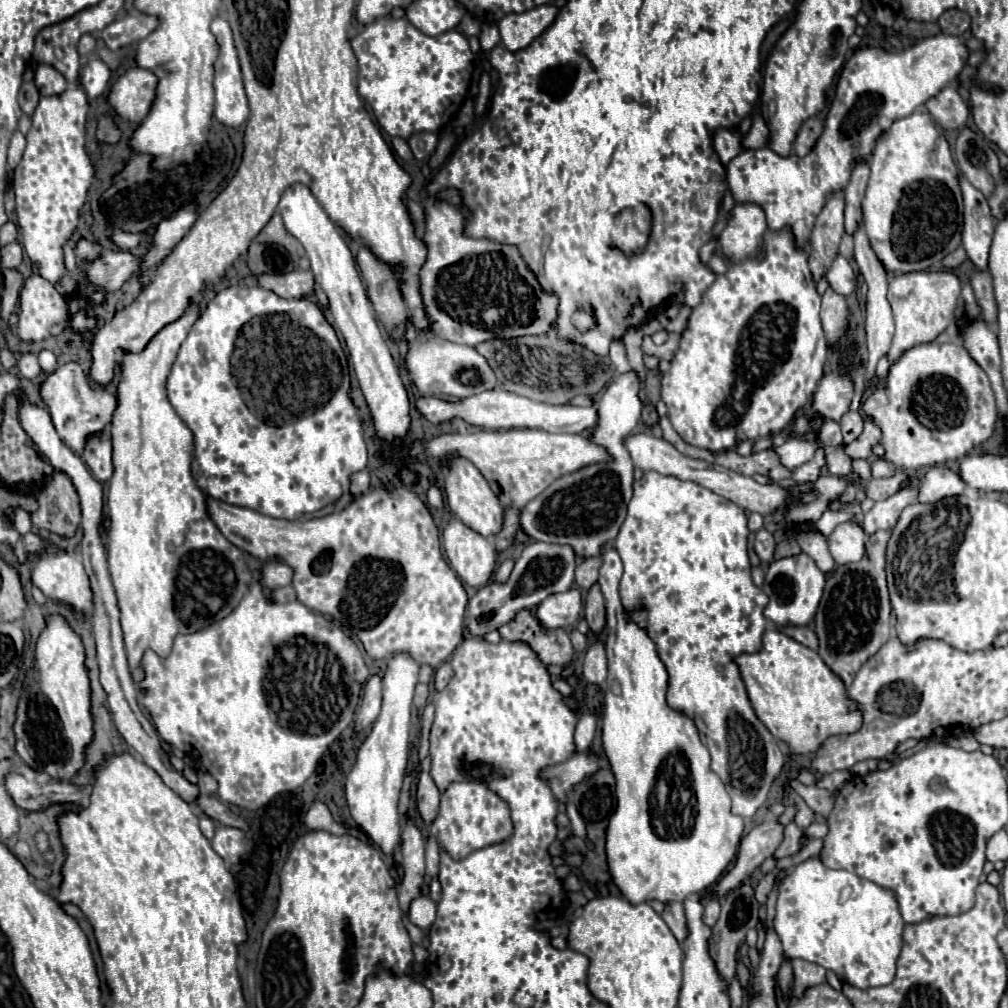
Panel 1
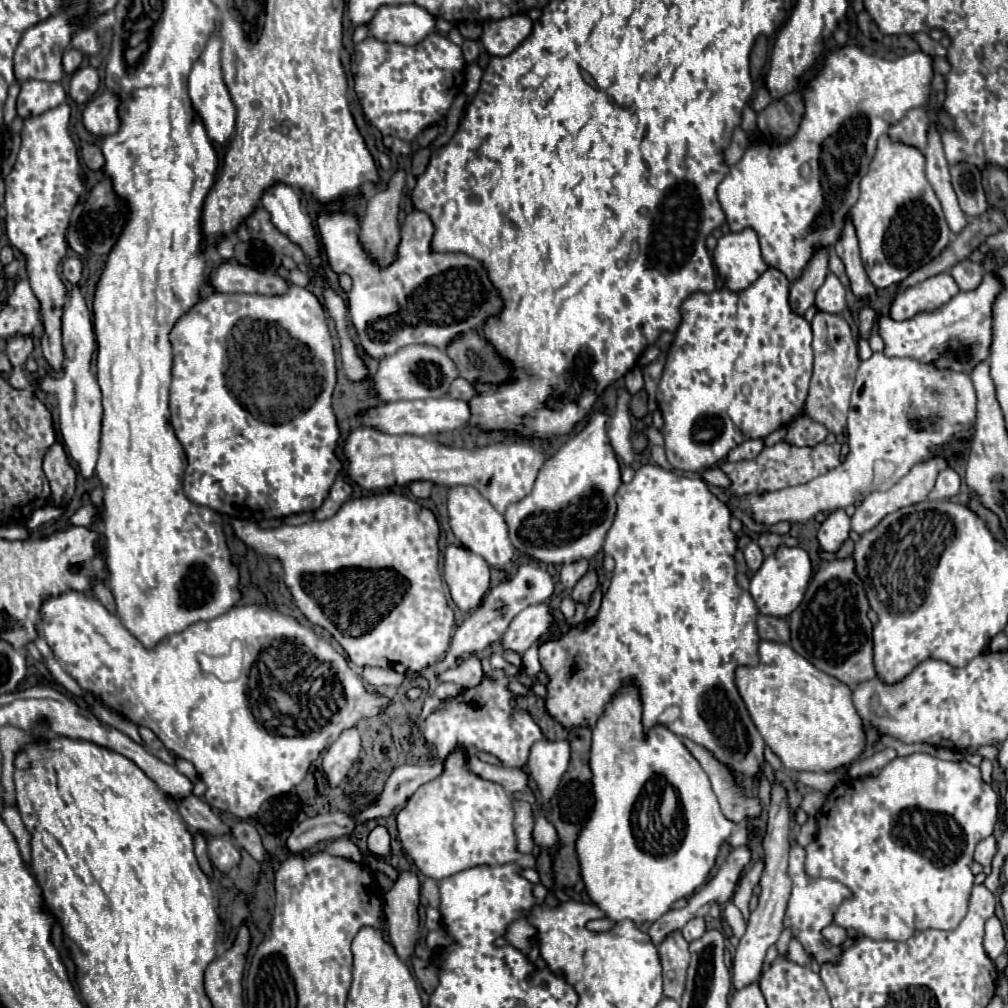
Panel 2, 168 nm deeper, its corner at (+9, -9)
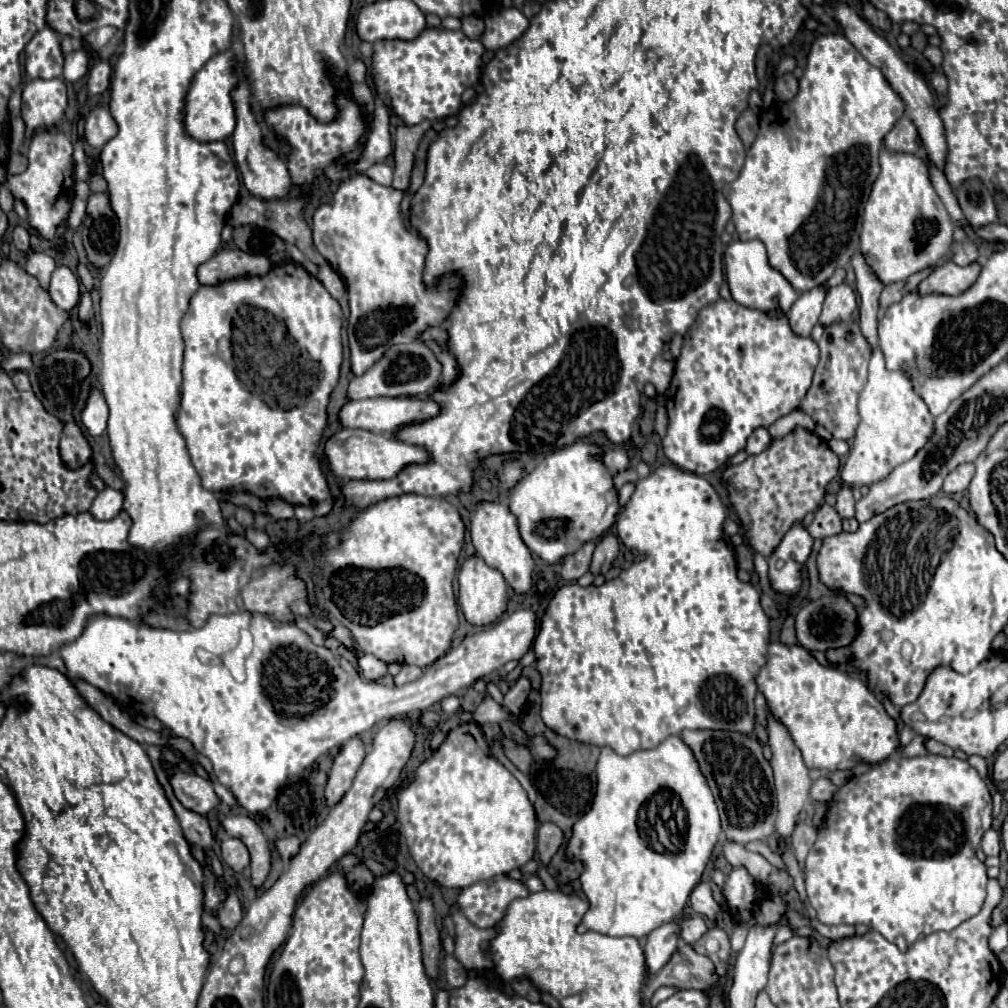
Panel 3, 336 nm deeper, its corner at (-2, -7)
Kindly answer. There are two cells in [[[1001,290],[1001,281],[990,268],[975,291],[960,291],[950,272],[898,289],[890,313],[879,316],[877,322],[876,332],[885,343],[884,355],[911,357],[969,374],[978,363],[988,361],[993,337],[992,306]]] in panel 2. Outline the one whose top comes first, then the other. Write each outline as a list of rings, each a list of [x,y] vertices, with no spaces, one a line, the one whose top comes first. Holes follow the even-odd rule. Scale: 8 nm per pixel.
[[[988,268],[982,283],[975,291],[959,291],[937,311],[926,311],[916,315],[913,319],[901,322],[895,322],[890,316],[879,316],[876,332],[885,343],[884,355],[900,358],[911,357],[911,359],[937,364],[939,368],[950,368],[957,372],[969,374],[978,363],[988,361],[993,337],[992,306],[1001,290],[1002,284],[1000,279]]]
[[[950,272],[939,273],[905,289],[898,289],[888,316],[895,322],[913,319],[926,311],[937,311],[960,291]]]

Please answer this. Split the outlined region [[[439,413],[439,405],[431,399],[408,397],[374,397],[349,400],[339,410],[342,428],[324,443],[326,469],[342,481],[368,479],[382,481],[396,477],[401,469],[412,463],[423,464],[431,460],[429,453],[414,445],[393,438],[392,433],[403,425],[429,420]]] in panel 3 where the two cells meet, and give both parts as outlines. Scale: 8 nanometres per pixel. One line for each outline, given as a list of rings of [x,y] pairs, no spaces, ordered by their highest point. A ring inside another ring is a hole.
[[[374,397],[365,400],[349,400],[339,410],[339,421],[342,428],[364,429],[371,433],[392,434],[403,425],[420,423],[420,421],[429,420],[430,417],[439,413],[439,405],[431,399],[415,399],[408,397]]]
[[[341,428],[325,441],[322,449],[327,459],[326,469],[342,481],[392,479],[406,465],[423,464],[431,460],[425,449],[398,441],[398,439],[393,438],[392,434],[371,433],[371,431],[364,431],[364,429]]]

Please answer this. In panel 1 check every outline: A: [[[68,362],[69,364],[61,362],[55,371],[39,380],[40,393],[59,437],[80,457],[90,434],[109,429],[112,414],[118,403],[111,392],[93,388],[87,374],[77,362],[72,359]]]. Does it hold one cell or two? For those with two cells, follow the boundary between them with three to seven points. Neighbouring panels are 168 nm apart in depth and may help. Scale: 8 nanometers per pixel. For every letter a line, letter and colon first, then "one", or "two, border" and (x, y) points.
A: one

